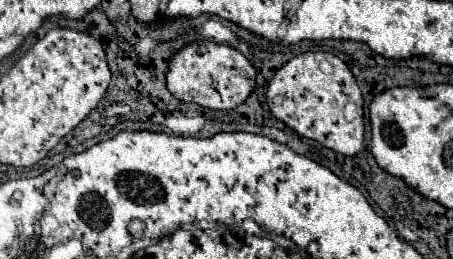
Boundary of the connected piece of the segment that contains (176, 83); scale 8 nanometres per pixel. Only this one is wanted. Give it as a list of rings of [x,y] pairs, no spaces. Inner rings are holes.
[[[197,41],[179,51],[169,63],[167,89],[177,99],[185,103],[197,103],[207,109],[215,111],[235,109],[249,97],[251,85],[255,85],[253,65],[229,45],[219,45],[213,41]]]

